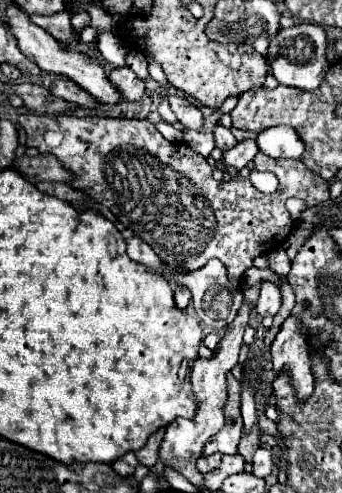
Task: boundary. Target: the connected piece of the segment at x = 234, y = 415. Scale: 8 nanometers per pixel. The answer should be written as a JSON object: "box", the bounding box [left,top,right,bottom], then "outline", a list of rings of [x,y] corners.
{"box":[204,373,242,455],"outline":[[[228,373],[226,377],[228,383],[228,399],[224,405],[224,417],[226,425],[204,445],[204,455],[214,455],[214,453],[228,453],[234,455],[238,451],[238,441],[242,437],[242,417],[240,417],[240,383]]]}

